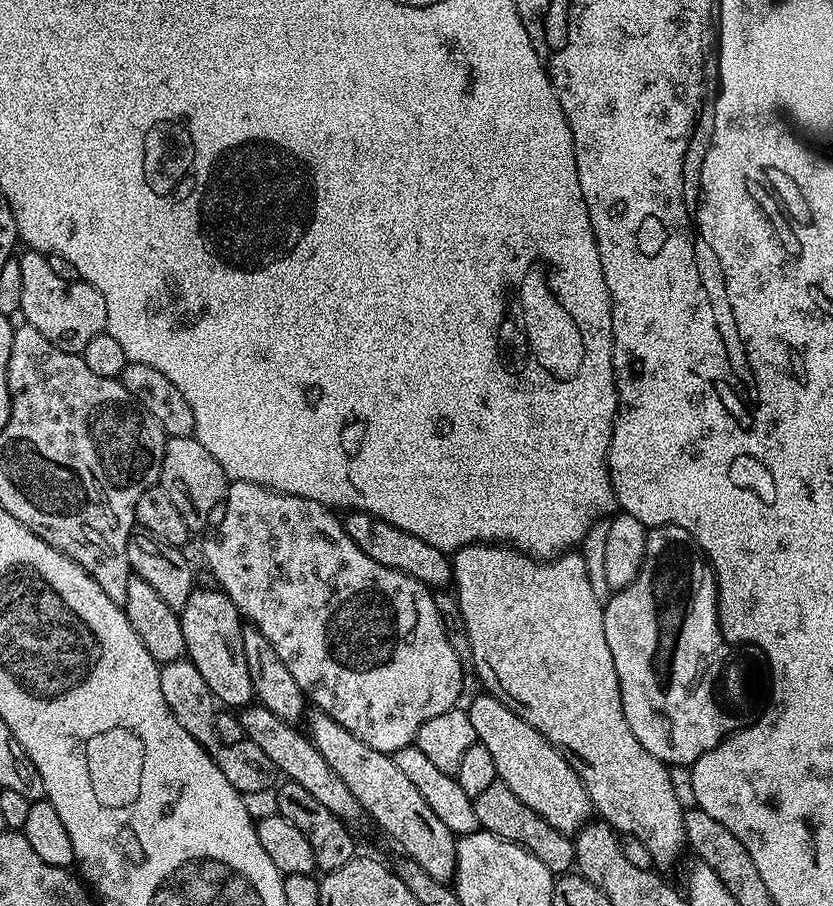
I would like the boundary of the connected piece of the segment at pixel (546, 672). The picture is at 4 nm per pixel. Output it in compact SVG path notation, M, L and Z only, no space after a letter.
M485 542L482 544L468 544L464 548L457 548L451 553L452 561L452 584L454 595L460 604L462 618L466 622L466 630L470 638L470 650L472 651L471 667L476 668L480 680L485 684L487 691L498 702L502 702L518 718L530 722L546 742L553 744L556 749L566 758L566 762L578 774L578 778L586 786L588 796L592 799L593 809L601 812L603 819L611 824L617 833L629 832L634 838L646 842L646 850L650 850L650 858L653 865L672 864L680 856L680 851L685 851L684 839L684 813L680 807L678 798L674 798L674 786L670 786L669 765L659 760L650 750L646 750L634 738L634 730L630 730L630 722L626 722L626 714L622 706L622 694L618 682L618 670L614 670L614 658L610 655L610 646L606 646L606 630L604 629L604 604L594 598L593 589L590 587L590 579L586 572L586 563L583 562L581 553L569 550L555 558L537 558L526 556L523 552L516 551L511 546Z

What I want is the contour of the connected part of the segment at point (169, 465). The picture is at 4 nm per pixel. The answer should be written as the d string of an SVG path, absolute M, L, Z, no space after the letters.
M195 435L170 436L165 439L159 487L164 488L166 494L170 494L170 499L182 514L189 530L207 526L212 511L214 516L223 505L229 483L222 466L218 466L218 458L214 458L214 454L210 454L210 450L206 450L206 446L202 446L202 442L198 442Z

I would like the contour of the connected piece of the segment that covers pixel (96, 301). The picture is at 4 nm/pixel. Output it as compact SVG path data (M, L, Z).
M25 251L25 256L19 257L20 269L22 270L22 302L20 303L20 312L27 323L33 324L58 350L63 352L83 353L86 342L94 338L98 333L105 331L108 326L106 318L106 302L102 299L102 294L94 290L94 286L84 283L78 279L74 282L66 282L66 278L58 278L54 270L50 270L48 256L42 252Z

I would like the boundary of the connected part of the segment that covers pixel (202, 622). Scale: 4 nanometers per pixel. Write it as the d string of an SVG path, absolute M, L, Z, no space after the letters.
M193 587L190 598L186 598L186 606L178 613L184 650L215 699L229 709L241 710L254 700L250 669L246 666L246 654L242 654L242 617L225 592L212 588Z

